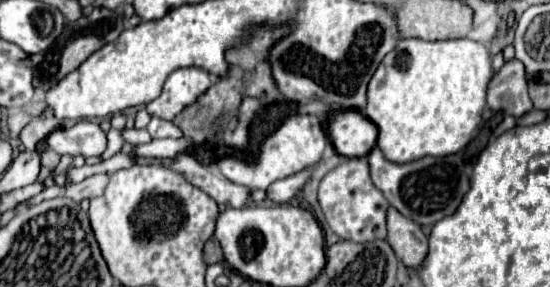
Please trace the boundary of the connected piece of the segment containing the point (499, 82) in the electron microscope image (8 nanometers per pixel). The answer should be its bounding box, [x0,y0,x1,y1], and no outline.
[487,60,533,118]

